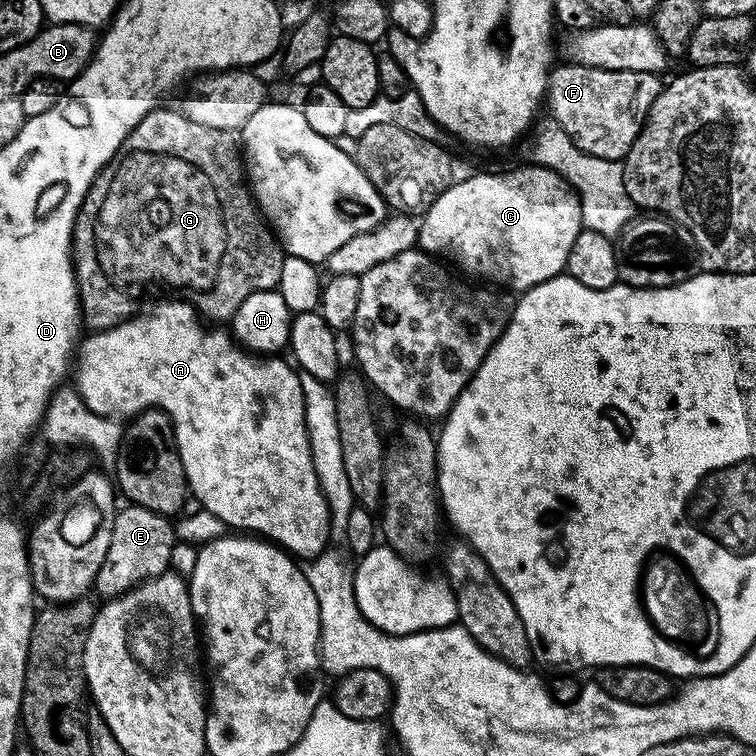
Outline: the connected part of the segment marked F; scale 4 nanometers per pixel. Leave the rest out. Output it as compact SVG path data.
M557 63L548 75L546 108L552 111L551 119L574 141L578 150L594 158L623 161L658 98L661 77L654 72L602 70L594 66L563 63Z

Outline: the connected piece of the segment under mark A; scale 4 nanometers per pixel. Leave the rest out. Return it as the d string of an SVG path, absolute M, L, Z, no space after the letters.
M168 298L161 304L153 306L149 312L141 311L139 314L128 317L121 324L116 324L104 332L92 332L85 335L79 341L78 351L74 356L74 387L80 397L99 416L113 418L134 418L140 412L148 408L161 408L172 419L172 429L176 435L176 453L182 458L184 473L188 479L188 487L191 495L200 503L203 511L214 514L229 529L243 530L248 534L255 534L273 544L279 544L285 552L293 557L311 558L319 556L329 547L328 536L333 535L332 515L328 509L328 503L318 482L318 474L314 470L314 458L310 454L310 438L306 430L306 414L304 413L304 395L302 394L302 382L300 372L287 359L277 358L272 354L253 354L245 350L234 339L231 331L220 326L212 326L207 332L205 321L199 312L187 299Z

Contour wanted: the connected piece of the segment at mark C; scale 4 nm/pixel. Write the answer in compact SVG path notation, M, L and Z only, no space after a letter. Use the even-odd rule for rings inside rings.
M534 163L527 167L512 168L509 172L480 172L465 180L457 179L423 213L418 224L419 247L429 254L440 254L443 248L449 248L453 258L470 275L481 276L484 279L481 281L496 286L507 286L516 294L561 275L568 263L570 246L574 246L574 238L584 228L580 197L554 169Z

